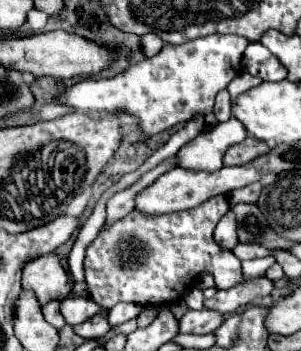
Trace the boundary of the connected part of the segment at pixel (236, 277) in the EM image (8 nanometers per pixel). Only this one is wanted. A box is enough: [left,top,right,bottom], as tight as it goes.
[83,195,243,309]

